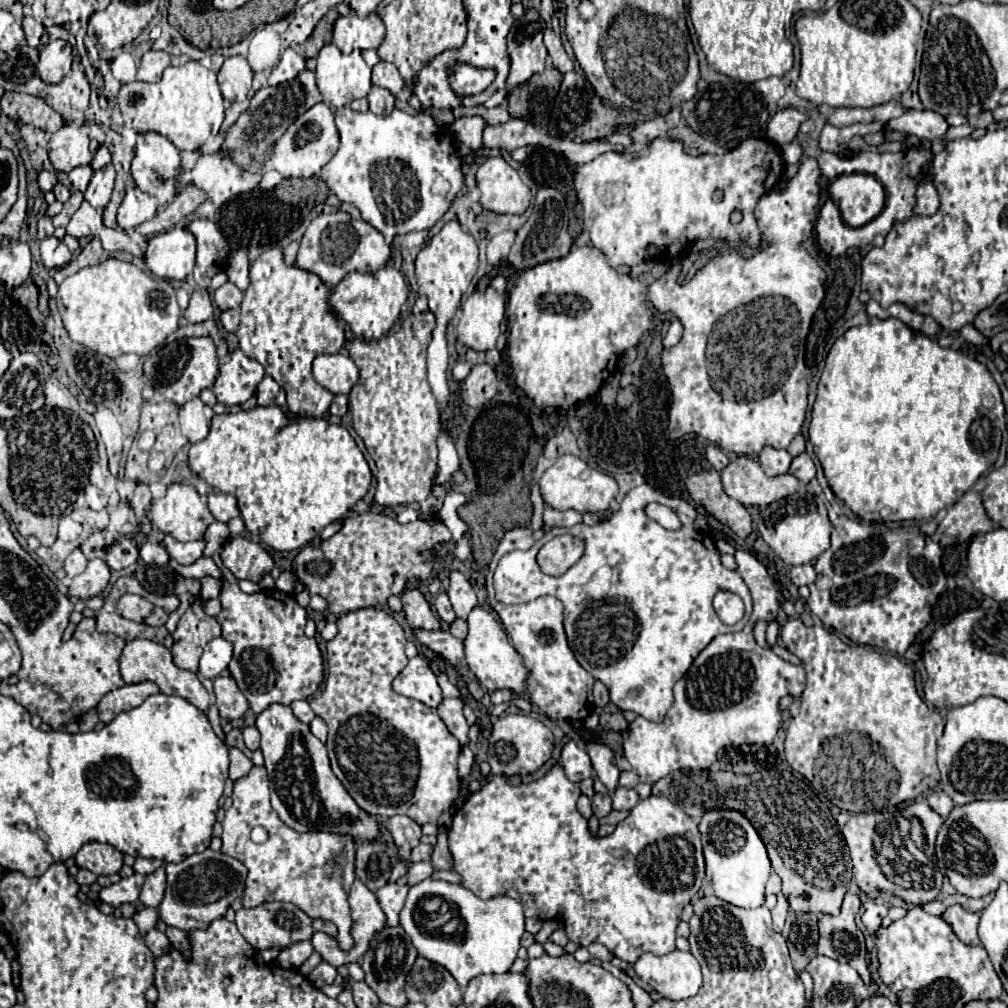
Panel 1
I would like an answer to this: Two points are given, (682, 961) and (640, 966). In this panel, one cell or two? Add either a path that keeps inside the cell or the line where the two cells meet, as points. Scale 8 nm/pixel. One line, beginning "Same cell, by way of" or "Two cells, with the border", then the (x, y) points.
Same cell, by way of (681, 962)

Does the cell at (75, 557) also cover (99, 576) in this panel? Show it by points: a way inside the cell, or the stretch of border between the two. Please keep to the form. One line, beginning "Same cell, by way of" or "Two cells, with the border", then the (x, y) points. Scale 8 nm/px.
Two cells, with the border (68, 580), (73, 579), (77, 574), (81, 574), (87, 567), (88, 560)

